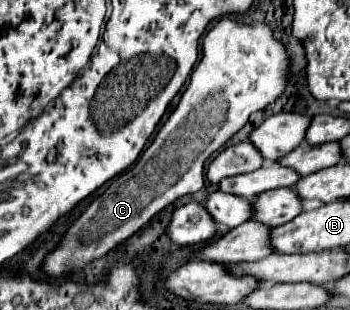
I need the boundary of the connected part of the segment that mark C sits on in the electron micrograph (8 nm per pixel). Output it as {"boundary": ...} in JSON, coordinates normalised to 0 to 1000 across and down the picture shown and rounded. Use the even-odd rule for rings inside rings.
{"boundary":[[[637,55],[591,100],[574,171],[574,197],[506,352],[454,416],[431,474],[409,487],[374,545],[317,584],[294,629],[197,732],[169,797],[129,835],[129,881],[174,894],[191,874],[231,868],[363,777],[500,642],[580,610],[586,519],[711,390],[717,365],[791,326],[820,281],[831,184],[814,145],[780,119],[780,87],[763,74],[706,81]]]}

